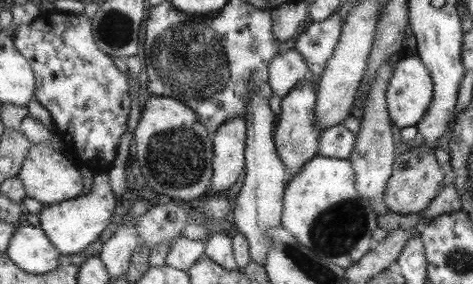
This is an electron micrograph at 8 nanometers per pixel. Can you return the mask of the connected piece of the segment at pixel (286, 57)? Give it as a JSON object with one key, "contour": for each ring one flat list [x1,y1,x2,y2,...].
{"contour":[[296,47,293,49,285,49,284,52,275,57,275,60,272,60,269,76,272,88,274,88,274,95,282,99,298,86,300,80,312,77,304,56,299,54]]}

